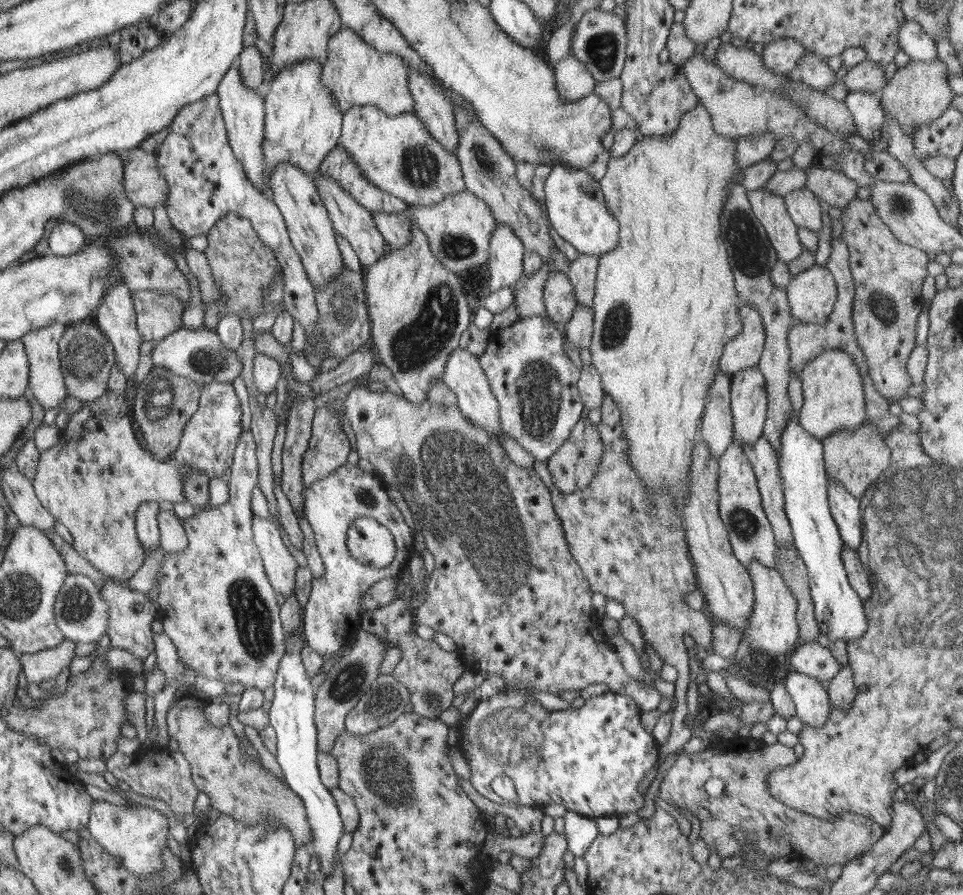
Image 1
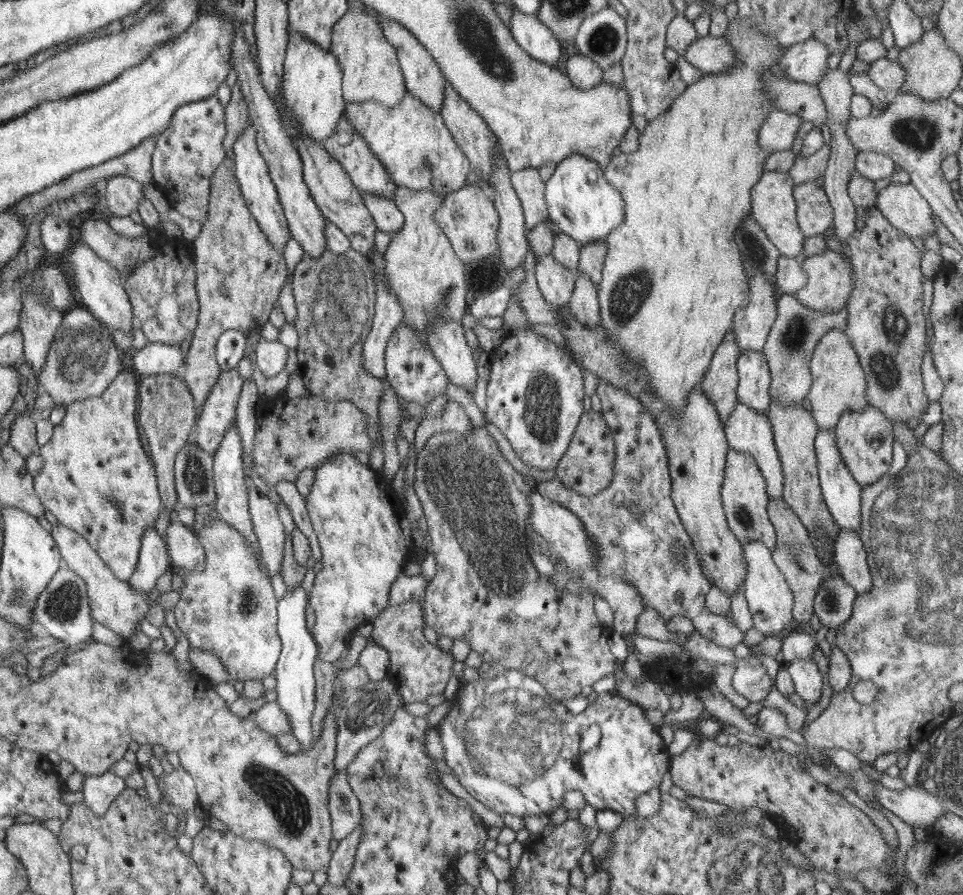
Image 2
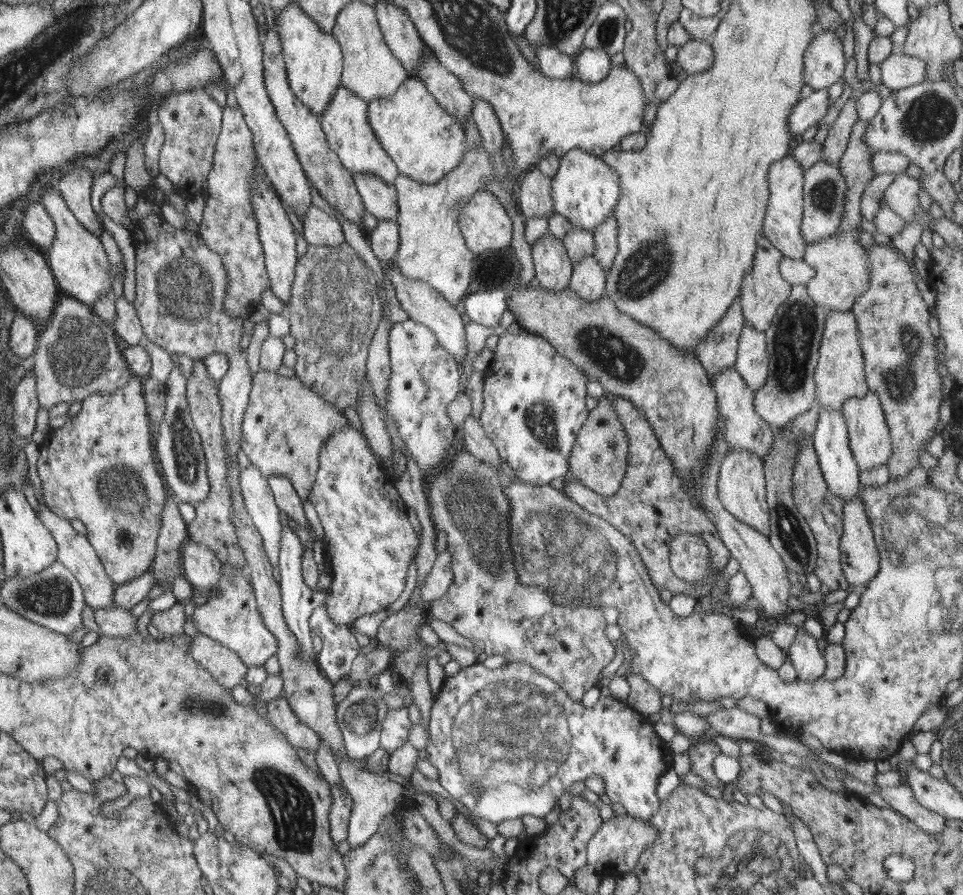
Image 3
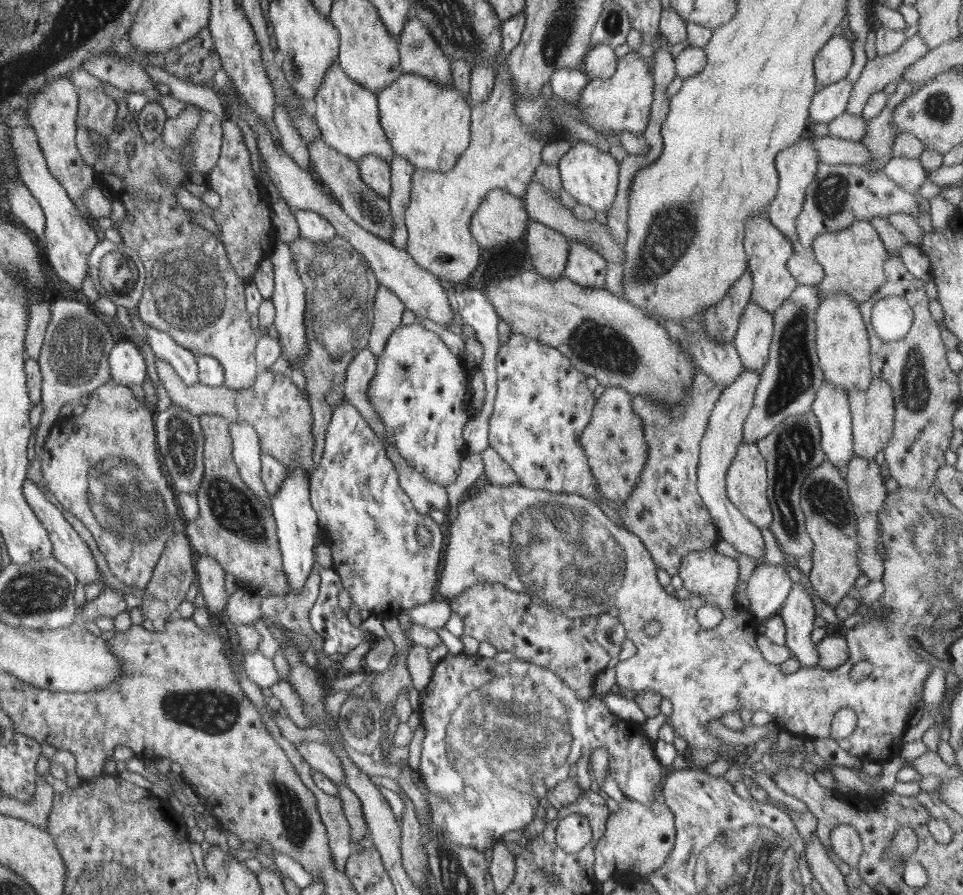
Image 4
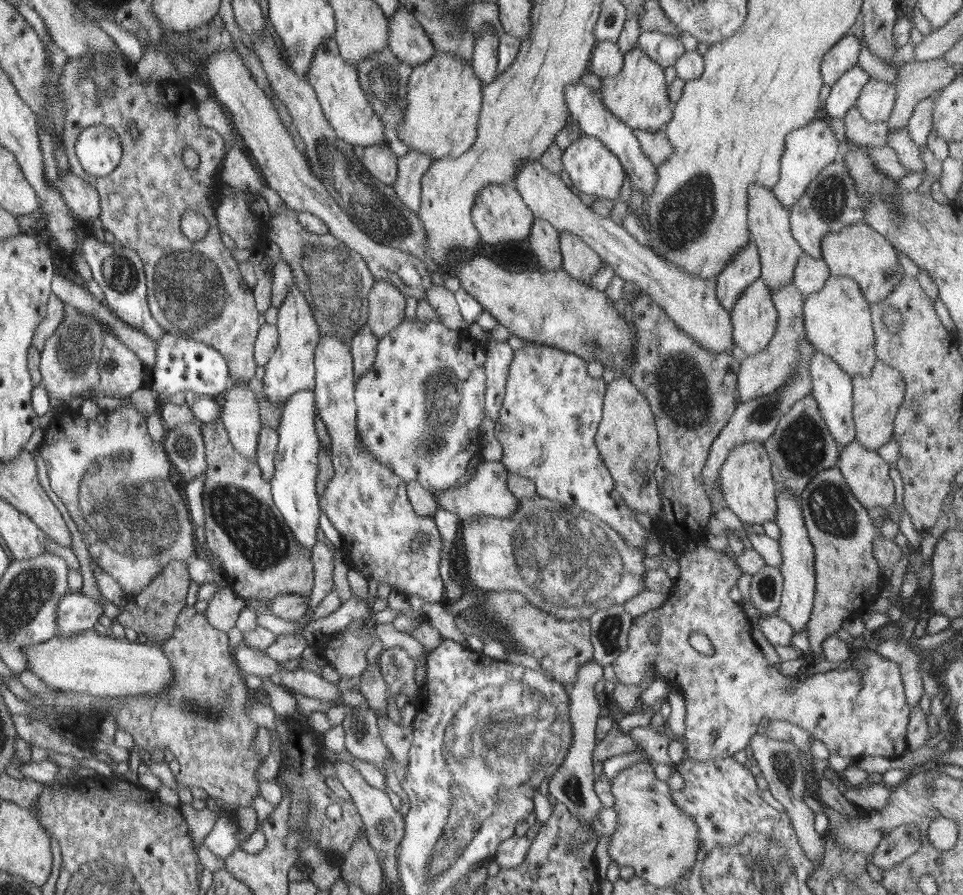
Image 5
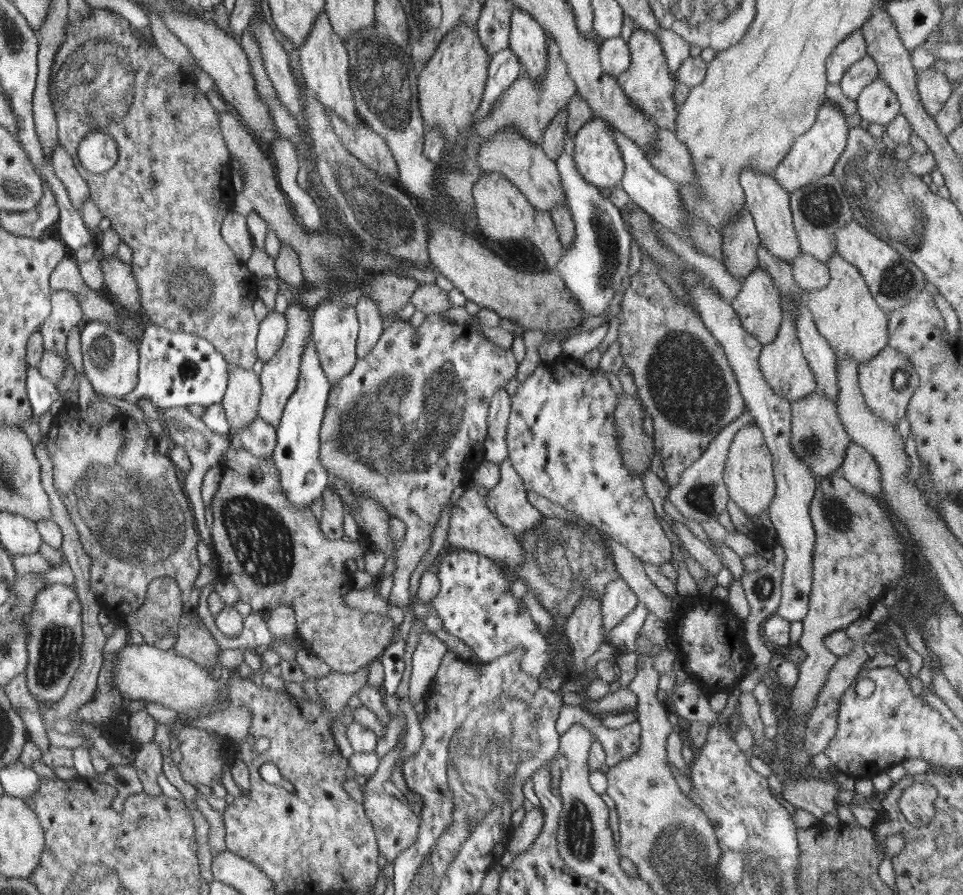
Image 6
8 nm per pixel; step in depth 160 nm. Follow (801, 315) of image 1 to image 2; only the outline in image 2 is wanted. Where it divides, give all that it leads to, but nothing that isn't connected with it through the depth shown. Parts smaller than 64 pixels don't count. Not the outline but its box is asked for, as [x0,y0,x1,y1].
[795,249,855,315]

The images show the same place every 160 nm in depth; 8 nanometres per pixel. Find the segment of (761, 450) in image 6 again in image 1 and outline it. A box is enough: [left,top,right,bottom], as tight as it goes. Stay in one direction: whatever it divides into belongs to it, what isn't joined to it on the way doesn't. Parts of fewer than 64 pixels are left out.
[717,443,778,569]

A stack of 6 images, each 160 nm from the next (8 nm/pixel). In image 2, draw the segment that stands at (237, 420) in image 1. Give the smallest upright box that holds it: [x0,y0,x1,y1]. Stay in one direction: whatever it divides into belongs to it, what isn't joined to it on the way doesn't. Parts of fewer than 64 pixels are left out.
[194,368,244,455]

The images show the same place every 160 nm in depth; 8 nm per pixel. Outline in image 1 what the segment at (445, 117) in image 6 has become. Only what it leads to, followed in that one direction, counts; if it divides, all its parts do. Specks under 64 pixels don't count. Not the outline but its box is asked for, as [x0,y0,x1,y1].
[339,105,467,207]

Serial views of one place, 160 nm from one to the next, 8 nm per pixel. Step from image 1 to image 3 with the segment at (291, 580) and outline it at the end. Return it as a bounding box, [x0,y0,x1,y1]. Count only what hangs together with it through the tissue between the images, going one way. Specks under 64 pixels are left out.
[239,462,282,566]

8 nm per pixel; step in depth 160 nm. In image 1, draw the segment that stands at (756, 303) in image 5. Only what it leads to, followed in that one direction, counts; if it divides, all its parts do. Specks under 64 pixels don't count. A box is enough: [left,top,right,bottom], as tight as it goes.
[731,368,767,444]

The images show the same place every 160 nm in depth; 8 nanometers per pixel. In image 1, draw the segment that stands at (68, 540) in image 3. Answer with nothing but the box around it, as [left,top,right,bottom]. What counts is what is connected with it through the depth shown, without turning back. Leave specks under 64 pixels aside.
[101,580,158,662]

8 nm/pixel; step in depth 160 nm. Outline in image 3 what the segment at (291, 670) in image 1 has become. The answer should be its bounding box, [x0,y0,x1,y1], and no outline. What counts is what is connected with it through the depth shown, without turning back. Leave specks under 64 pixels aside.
[279,523,330,661]

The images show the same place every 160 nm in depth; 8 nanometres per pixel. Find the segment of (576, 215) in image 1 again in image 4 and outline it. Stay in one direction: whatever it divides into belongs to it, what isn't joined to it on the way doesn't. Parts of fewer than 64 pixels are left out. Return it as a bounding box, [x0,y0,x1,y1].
[558,142,619,211]

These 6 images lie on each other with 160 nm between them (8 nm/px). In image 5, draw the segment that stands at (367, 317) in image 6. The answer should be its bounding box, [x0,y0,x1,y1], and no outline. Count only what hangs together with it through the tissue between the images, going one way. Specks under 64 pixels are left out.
[350,323,379,382]

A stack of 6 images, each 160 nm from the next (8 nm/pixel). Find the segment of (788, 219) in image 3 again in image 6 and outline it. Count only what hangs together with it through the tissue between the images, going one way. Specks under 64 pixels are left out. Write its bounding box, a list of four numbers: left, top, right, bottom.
[773,102,849,193]

